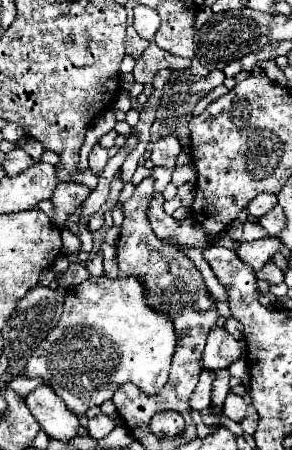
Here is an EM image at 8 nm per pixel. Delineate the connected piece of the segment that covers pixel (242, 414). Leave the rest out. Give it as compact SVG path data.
M228 394L226 404L224 404L224 416L228 416L234 422L242 422L246 418L246 402L244 398L236 394Z

